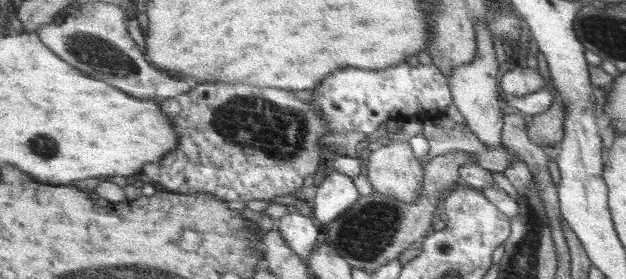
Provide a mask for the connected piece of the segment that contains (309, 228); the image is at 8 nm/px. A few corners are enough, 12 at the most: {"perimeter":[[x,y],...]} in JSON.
{"perimeter":[[299,210],[276,223],[285,244],[309,262],[322,228]]}

